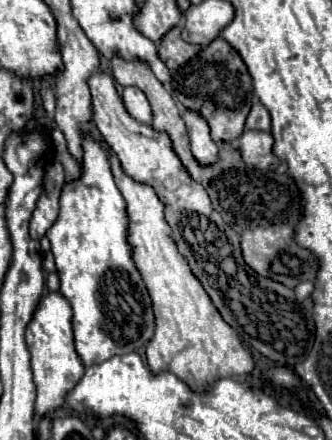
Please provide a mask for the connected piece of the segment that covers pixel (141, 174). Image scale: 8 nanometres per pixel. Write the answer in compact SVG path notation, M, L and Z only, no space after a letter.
M93 73L89 77L89 89L91 89L91 105L93 105L93 123L99 129L103 141L115 151L123 171L131 179L135 179L137 183L147 183L155 189L161 203L165 203L165 219L171 227L171 237L177 243L180 254L185 253L187 242L183 239L181 227L179 227L181 217L199 213L199 215L207 215L209 219L213 219L217 213L211 207L211 199L209 199L207 191L197 181L193 185L187 169L183 167L181 159L175 155L171 137L165 131L155 131L153 127L139 123L137 119L131 117L131 113L127 111L127 107L121 101L121 97L115 89L115 81L109 73Z

